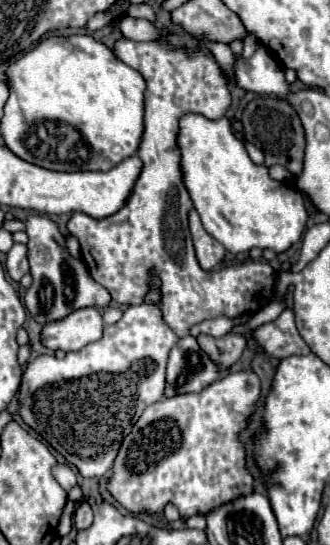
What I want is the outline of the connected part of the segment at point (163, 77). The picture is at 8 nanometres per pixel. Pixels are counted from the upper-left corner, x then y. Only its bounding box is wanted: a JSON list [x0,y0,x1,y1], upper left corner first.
[67,39,277,337]

